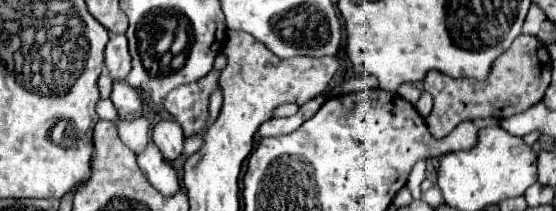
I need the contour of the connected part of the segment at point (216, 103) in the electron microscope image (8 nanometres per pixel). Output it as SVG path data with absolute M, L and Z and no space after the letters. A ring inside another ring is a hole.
M217 89L211 93L209 97L209 119L205 123L205 127L209 127L217 117L219 117L219 111L221 111L221 105L223 105L223 91Z

